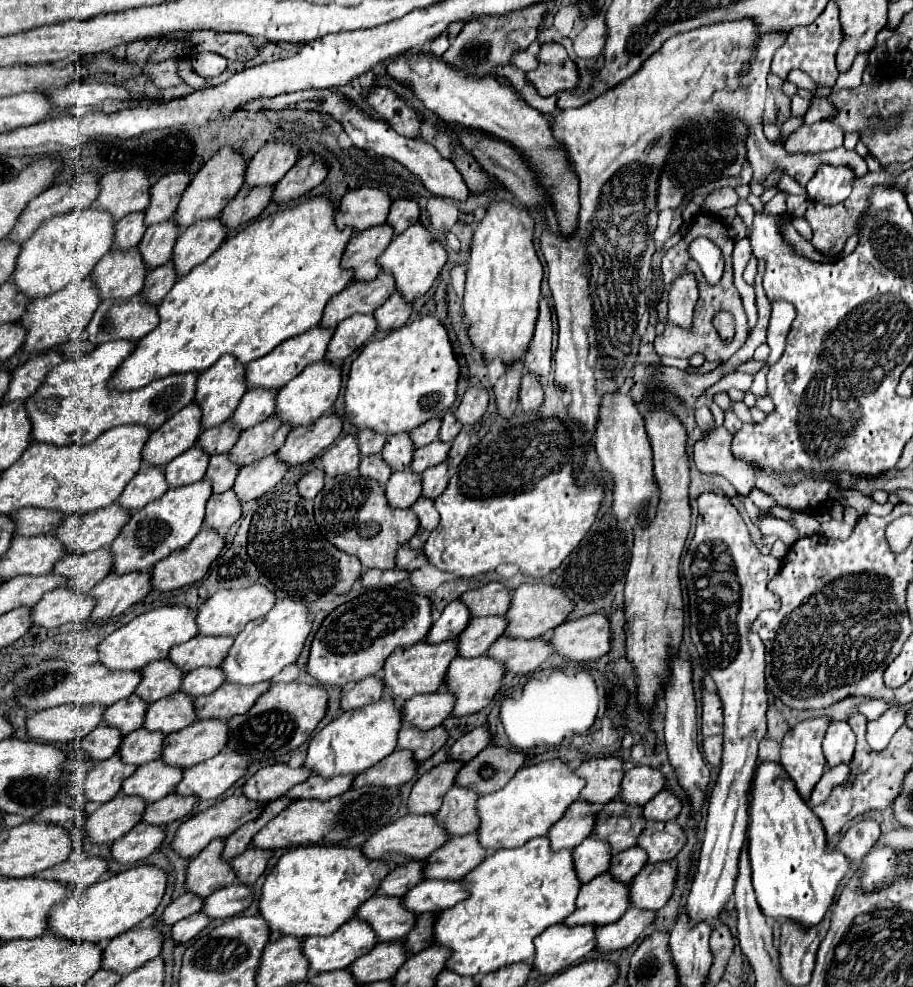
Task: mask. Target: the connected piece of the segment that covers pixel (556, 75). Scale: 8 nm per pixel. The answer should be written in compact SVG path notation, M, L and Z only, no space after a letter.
M543 43L541 55L537 55L539 67L527 71L527 81L533 83L541 97L549 97L561 89L573 89L579 83L575 63L559 43Z

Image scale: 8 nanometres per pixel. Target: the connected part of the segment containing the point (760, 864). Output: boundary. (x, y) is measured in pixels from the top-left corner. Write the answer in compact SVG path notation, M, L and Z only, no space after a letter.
M765 761L755 773L753 791L751 791L751 823L749 831L749 857L753 867L753 883L757 903L765 917L787 919L801 927L813 927L823 921L827 909L835 901L837 889L843 883L847 871L851 869L851 861L835 849L827 847L827 835L819 821L819 817L807 807L807 803L799 797L795 783L779 763Z

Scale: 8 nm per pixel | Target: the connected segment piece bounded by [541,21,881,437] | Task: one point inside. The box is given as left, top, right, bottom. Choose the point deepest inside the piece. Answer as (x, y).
(617, 143)

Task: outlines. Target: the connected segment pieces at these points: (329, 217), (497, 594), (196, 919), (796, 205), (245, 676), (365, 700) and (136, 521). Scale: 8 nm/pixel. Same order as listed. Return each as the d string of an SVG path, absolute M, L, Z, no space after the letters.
M309 197L305 203L279 209L263 219L255 219L235 235L227 237L207 261L191 269L191 273L173 285L159 305L161 323L147 337L137 341L137 349L115 371L109 385L119 391L133 391L167 375L187 371L201 373L209 369L223 353L235 355L243 365L247 365L259 357L265 357L285 339L319 325L327 301L353 281L351 269L341 267L341 257L353 229L337 229L335 213L337 207L327 197Z
M491 581L491 583L477 587L477 589L467 591L461 599L469 605L473 617L505 615L511 605L511 589L507 589L499 581Z
M195 913L195 915L191 915L191 917L187 917L187 919L179 921L179 923L175 923L175 925L171 927L171 935L173 935L173 939L175 939L177 943L179 943L179 941L189 941L189 939L193 939L197 933L201 933L211 921L213 921L213 919L207 917L205 913Z
M787 195L787 213L789 215L793 215L793 217L797 217L797 215L803 215L805 211L807 211L807 207L809 207L809 199L805 197L805 195Z
M291 599L277 601L275 607L261 619L247 623L247 627L237 635L227 661L223 661L223 671L229 683L239 685L255 685L261 681L271 681L283 667L297 661L301 655L305 641L313 629L309 621L309 609L305 603L297 603Z
M379 675L367 677L359 683L353 683L351 689L345 691L345 697L341 699L341 709L351 711L351 709L359 709L363 705L375 703L383 697L383 693L385 693L385 681Z
M201 479L185 487L173 487L161 499L151 501L145 509L135 511L129 523L123 527L121 535L111 543L111 549L115 553L115 571L129 573L131 569L149 569L175 549L185 547L203 525L205 503L211 493L211 481Z

